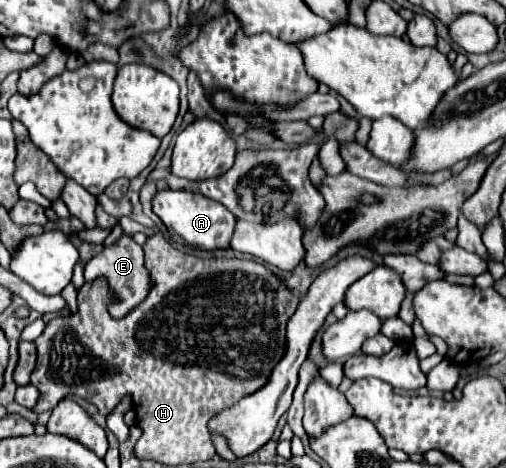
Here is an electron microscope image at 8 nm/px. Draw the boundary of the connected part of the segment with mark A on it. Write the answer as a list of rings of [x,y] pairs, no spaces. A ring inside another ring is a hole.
[[[164,189],[158,191],[152,199],[152,211],[162,219],[166,225],[172,241],[196,249],[228,249],[230,247],[230,235],[234,233],[236,217],[226,211],[218,201],[212,201],[204,197],[202,193],[190,193],[190,191],[172,191]]]

